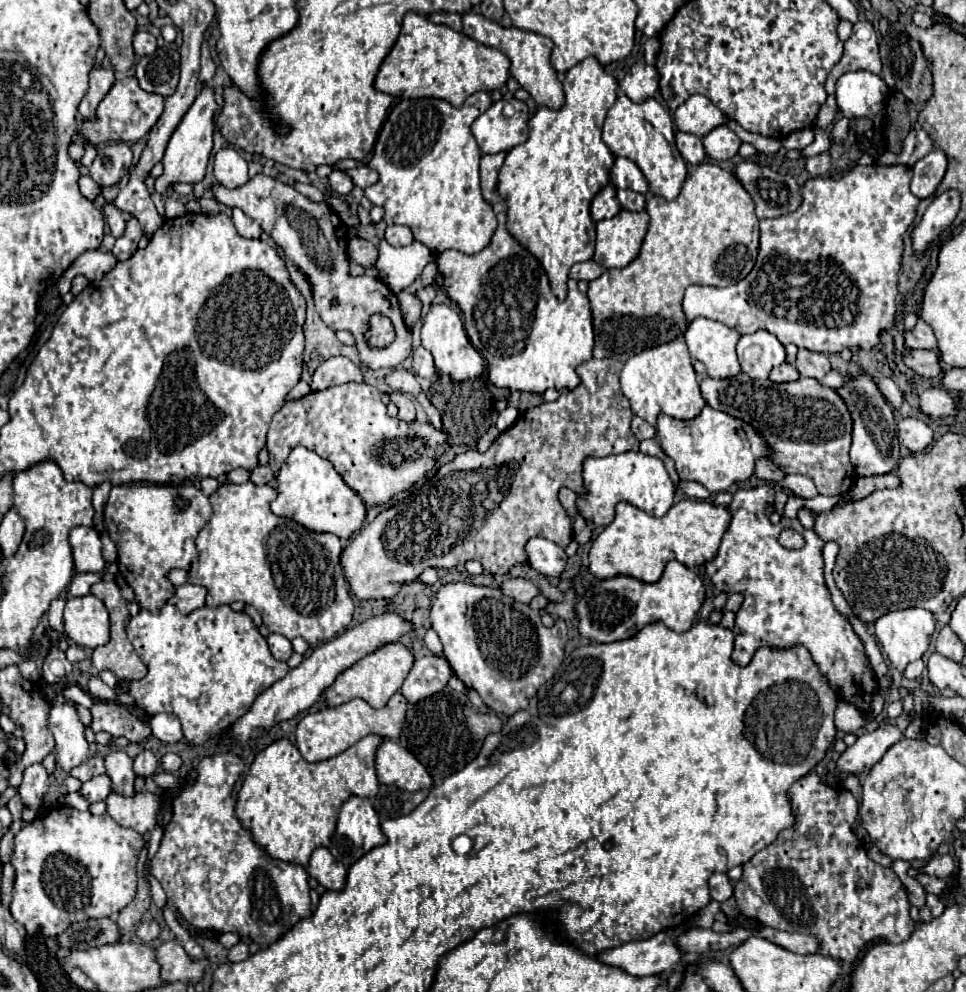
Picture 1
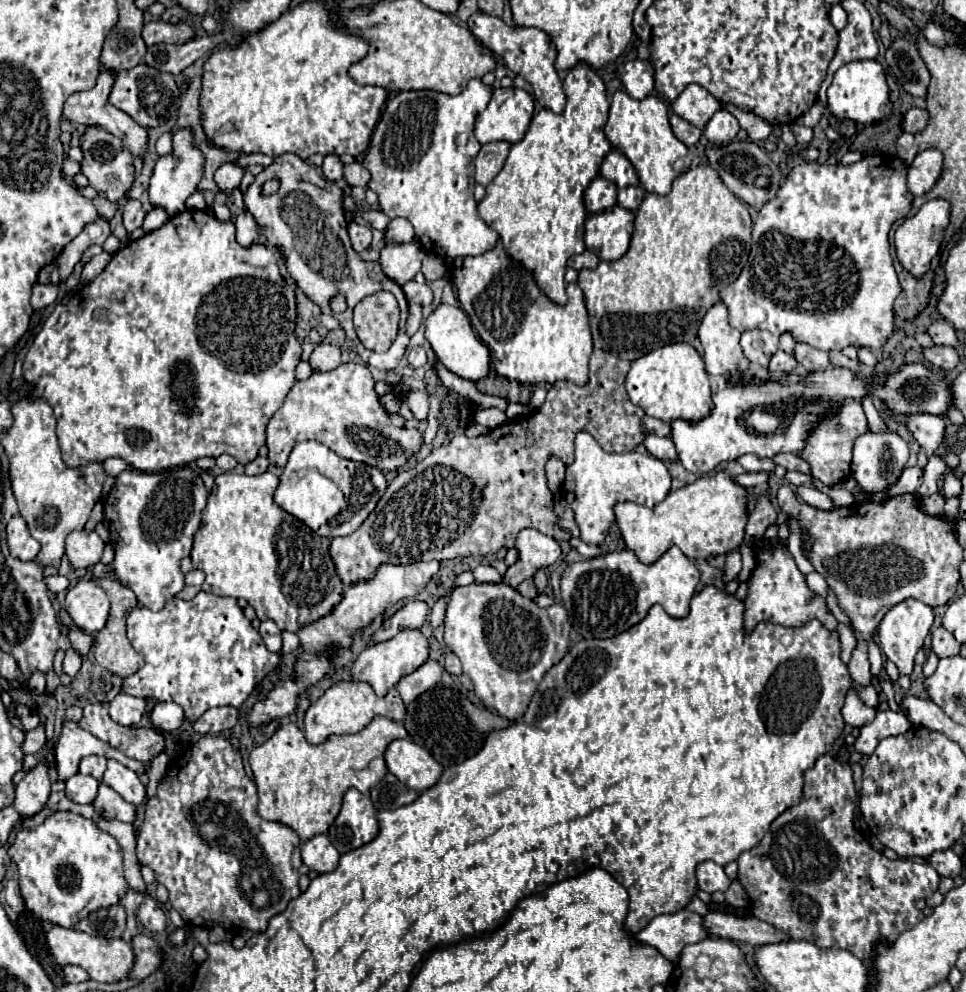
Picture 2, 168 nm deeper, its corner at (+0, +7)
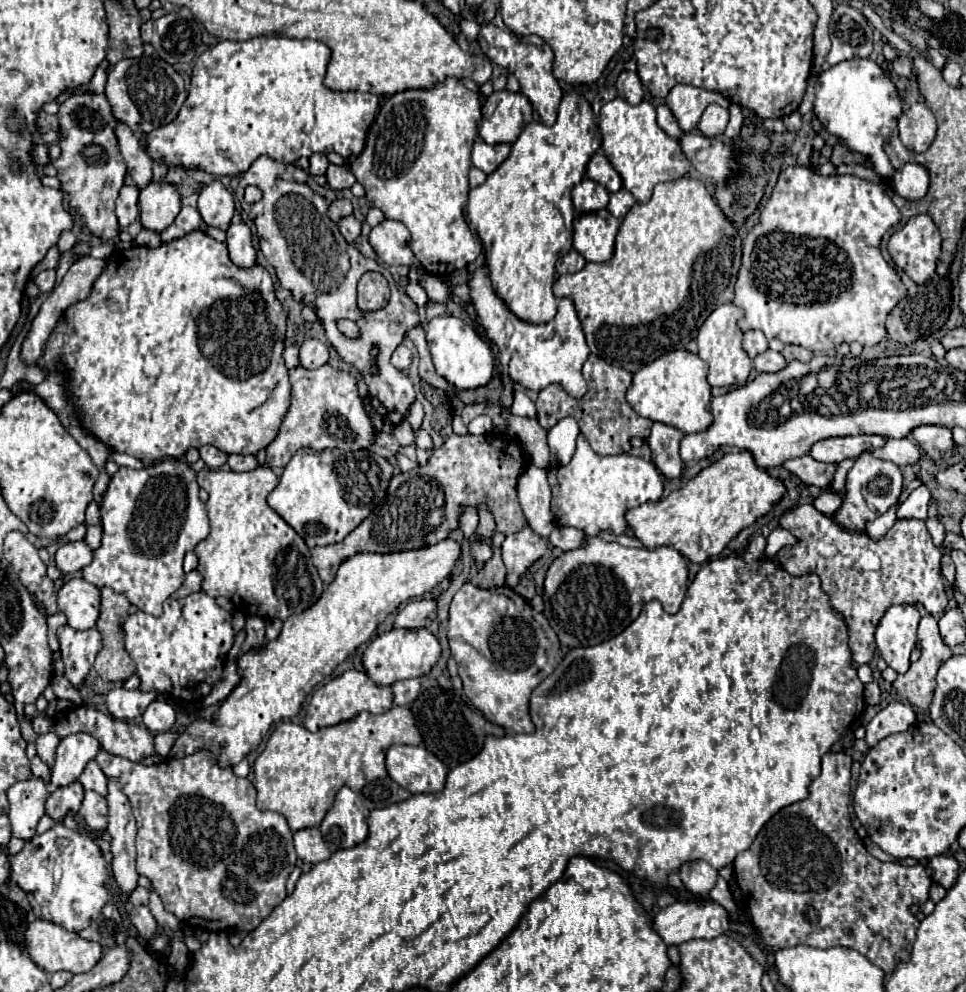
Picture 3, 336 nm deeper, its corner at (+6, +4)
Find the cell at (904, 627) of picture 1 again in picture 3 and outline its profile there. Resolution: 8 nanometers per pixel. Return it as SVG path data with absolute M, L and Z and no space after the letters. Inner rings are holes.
M894 605L878 623L878 651L894 671L908 671L910 667L910 653L918 641L918 621L920 613L914 605Z

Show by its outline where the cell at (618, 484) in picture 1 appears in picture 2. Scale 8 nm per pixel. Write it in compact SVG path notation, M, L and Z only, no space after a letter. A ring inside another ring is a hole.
M576 434L576 460L566 468L566 482L562 494L566 502L574 508L576 522L580 526L580 538L596 546L604 540L604 532L614 522L612 506L616 502L632 500L646 508L660 504L670 492L670 472L666 464L646 450L634 450L624 454L610 454L600 448L600 444L588 434Z

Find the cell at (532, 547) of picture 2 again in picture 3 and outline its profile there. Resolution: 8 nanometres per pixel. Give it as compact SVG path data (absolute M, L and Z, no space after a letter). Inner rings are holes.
M530 527L506 535L502 543L502 559L506 565L506 585L516 587L524 571L546 553L546 541Z

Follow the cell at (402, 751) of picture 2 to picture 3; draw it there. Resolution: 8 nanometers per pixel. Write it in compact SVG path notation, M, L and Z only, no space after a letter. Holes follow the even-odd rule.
M392 745L386 753L390 777L410 793L442 791L446 783L446 765L424 747Z

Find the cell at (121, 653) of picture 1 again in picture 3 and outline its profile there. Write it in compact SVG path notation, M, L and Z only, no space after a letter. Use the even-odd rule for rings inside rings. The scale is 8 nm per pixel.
M102 587L102 607L96 623L102 635L102 649L96 655L94 669L104 681L126 681L136 673L136 665L124 649L122 623L128 617L128 609L130 601L124 595L110 587Z

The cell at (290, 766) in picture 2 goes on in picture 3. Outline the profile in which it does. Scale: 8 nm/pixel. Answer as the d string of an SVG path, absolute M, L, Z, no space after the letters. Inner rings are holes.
M394 705L390 711L380 713L380 715L362 711L354 719L342 721L332 727L324 727L316 733L296 723L280 723L270 735L266 749L258 755L254 763L254 785L258 789L258 807L262 811L282 813L288 819L288 825L292 831L298 831L304 827L318 827L322 817L326 815L326 809L330 809L334 801L334 793L338 793L340 787L348 785L354 791L360 791L366 783L388 775L386 765L384 765L384 755L388 747L392 747L394 743L398 745L420 745L422 743L422 735L416 727L416 719L412 711L406 707L398 707L398 705Z

